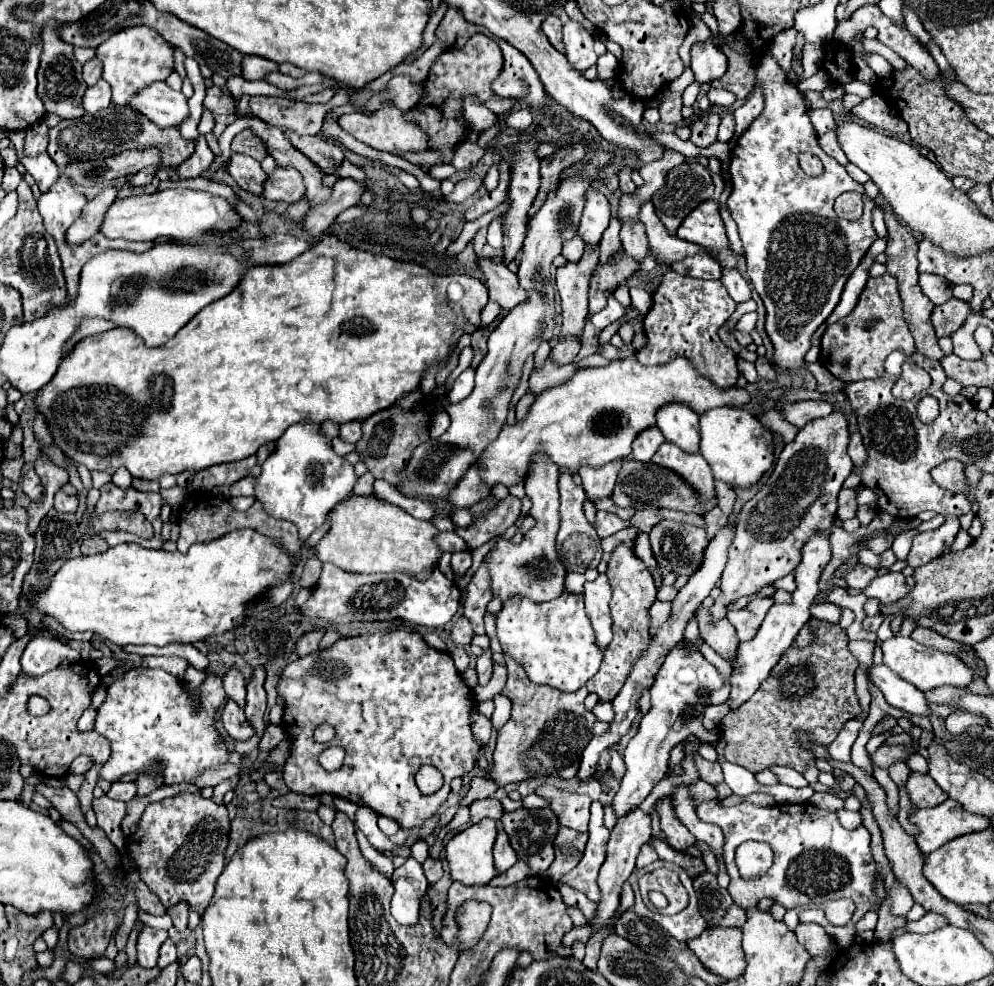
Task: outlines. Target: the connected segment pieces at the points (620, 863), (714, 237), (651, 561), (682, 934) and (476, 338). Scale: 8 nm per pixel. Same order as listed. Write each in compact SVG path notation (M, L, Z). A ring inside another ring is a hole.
M640 808L632 810L630 814L626 814L624 818L620 818L612 830L612 836L610 836L610 842L608 842L608 856L606 856L602 868L600 868L598 874L598 886L602 890L602 900L598 904L598 914L596 918L590 922L594 928L598 928L592 938L588 940L586 944L586 956L584 956L584 966L588 970L596 970L596 962L600 958L600 946L602 946L602 940L612 934L612 930L608 928L608 924L612 922L616 910L618 910L618 904L620 904L620 894L623 884L627 881L632 868L634 868L634 862L636 862L636 856L642 848L642 844L646 844L650 840L650 816L644 814Z
M716 200L702 202L682 222L682 226L678 228L678 236L682 240L702 246L722 268L736 268L736 262L730 262L732 250L726 238L726 230L718 206L720 204Z
M638 534L638 538L636 538L636 550L634 550L634 554L648 566L648 568L660 568L658 564L656 564L656 558L652 556L652 550L650 550L650 540L648 540L648 534Z
M684 886L690 894L690 904L686 910L674 914L674 916L664 916L660 912L650 912L644 904L642 904L642 898L638 894L638 888L634 888L636 892L636 904L634 904L634 914L640 914L642 918L650 918L654 920L658 926L662 926L668 934L672 934L672 938L676 940L682 940L682 942L688 942L692 938L696 938L698 934L702 934L707 928L707 924L702 917L700 910L698 910L698 902L694 900L694 894L692 894L692 888L690 886Z
M492 324L480 326L480 328L470 336L470 340L472 340L472 350L474 350L474 358L472 358L472 364L470 364L472 370L484 360L484 354L486 354L486 338L488 338L488 334L490 334L492 330L494 330Z

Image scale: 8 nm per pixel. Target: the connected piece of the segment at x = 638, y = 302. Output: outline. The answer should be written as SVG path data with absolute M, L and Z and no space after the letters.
M630 288L630 296L632 296L632 306L638 308L638 312L644 316L650 310L652 294L650 292L644 292L640 288Z

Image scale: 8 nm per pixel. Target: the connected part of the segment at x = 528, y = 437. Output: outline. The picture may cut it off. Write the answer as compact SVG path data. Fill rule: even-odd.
M628 356L624 360L612 360L608 366L602 366L602 368L578 368L576 374L568 378L568 382L564 382L564 386L554 386L554 388L544 390L544 394L538 394L528 414L524 416L524 420L514 422L514 424L504 424L498 438L486 446L484 454L474 464L482 468L480 480L490 490L496 484L510 488L518 484L520 480L526 480L532 456L538 452L548 454L560 472L566 470L572 476L582 466L600 468L612 460L630 456L634 438L642 430L656 426L656 410L660 406L666 406L668 402L688 404L696 414L704 414L706 410L720 408L720 406L740 408L746 402L750 402L750 394L746 388L736 388L736 386L718 388L706 376L698 374L698 370L692 368L692 364L686 358L674 358L658 366L642 366L634 356Z

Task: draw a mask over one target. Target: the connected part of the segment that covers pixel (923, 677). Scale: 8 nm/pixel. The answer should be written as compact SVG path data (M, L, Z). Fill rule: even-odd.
M892 636L890 640L882 642L882 654L884 654L884 664L890 666L892 672L896 672L902 680L914 684L918 690L928 692L940 686L956 686L956 688L968 688L972 684L972 670L964 666L964 662L958 656L938 652L934 648L922 646L914 642L912 638L902 638L902 636Z

